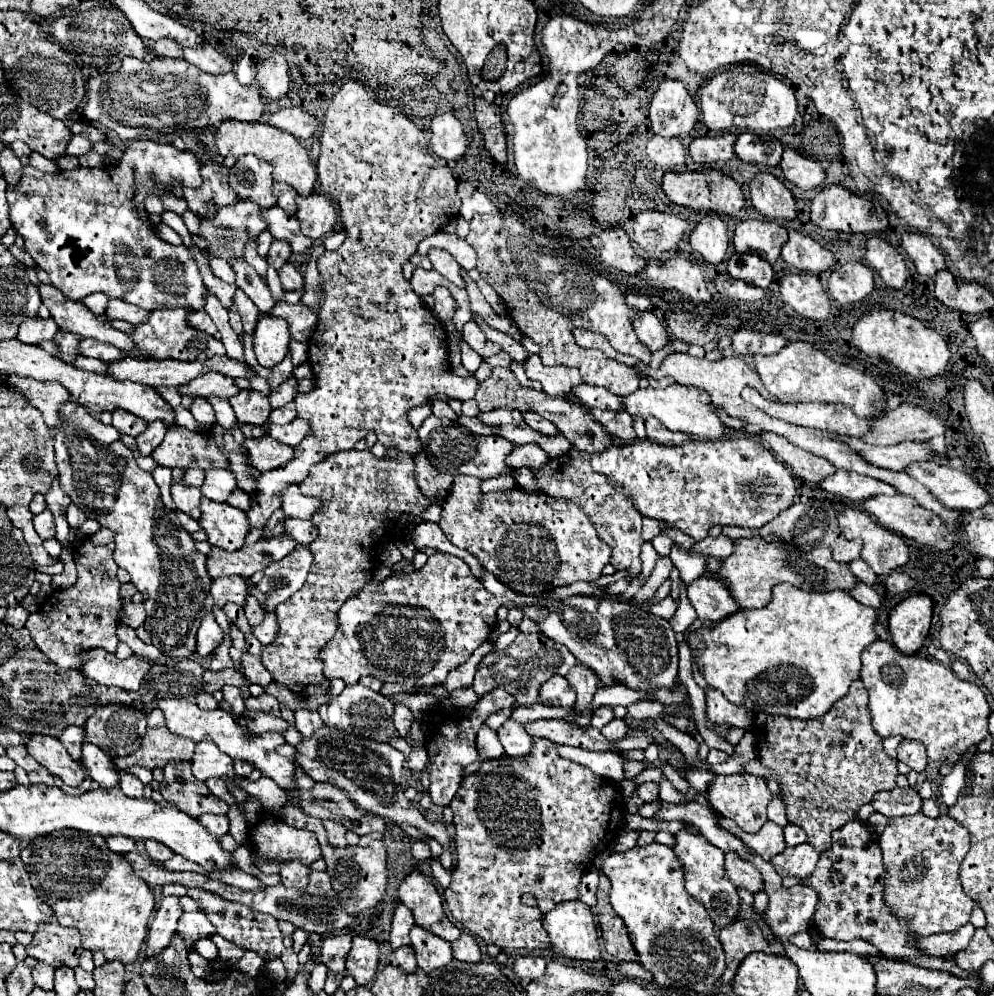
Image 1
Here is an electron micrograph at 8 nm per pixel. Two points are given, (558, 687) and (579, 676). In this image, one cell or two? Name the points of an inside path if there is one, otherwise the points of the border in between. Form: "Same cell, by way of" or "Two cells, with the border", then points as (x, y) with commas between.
Two cells, with the border (565, 676), (565, 678), (568, 680), (568, 683), (570, 683), (570, 685), (575, 689), (575, 694), (577, 694), (577, 701), (573, 708)

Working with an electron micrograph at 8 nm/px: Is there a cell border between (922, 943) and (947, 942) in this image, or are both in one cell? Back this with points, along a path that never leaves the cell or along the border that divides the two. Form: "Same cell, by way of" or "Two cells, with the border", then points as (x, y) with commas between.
Same cell, by way of (935, 940)

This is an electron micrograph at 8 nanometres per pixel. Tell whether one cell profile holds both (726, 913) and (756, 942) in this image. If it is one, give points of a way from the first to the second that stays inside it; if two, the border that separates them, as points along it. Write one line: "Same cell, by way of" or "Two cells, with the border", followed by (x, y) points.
Two cells, with the border (718, 930), (722, 930), (726, 927), (729, 927), (732, 923), (735, 923), (739, 919)

